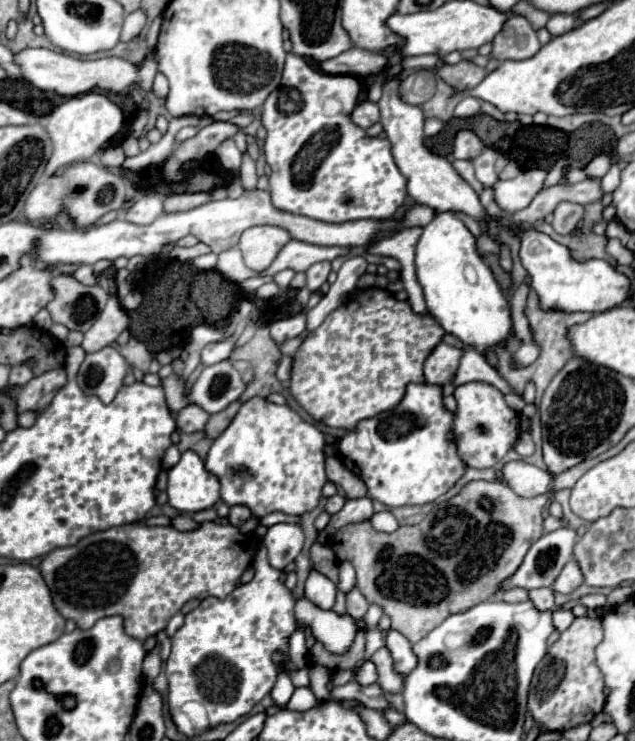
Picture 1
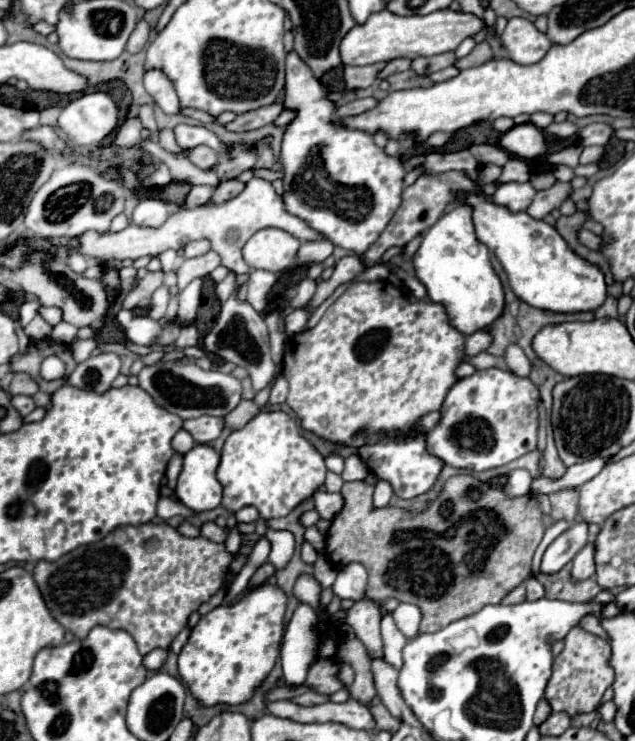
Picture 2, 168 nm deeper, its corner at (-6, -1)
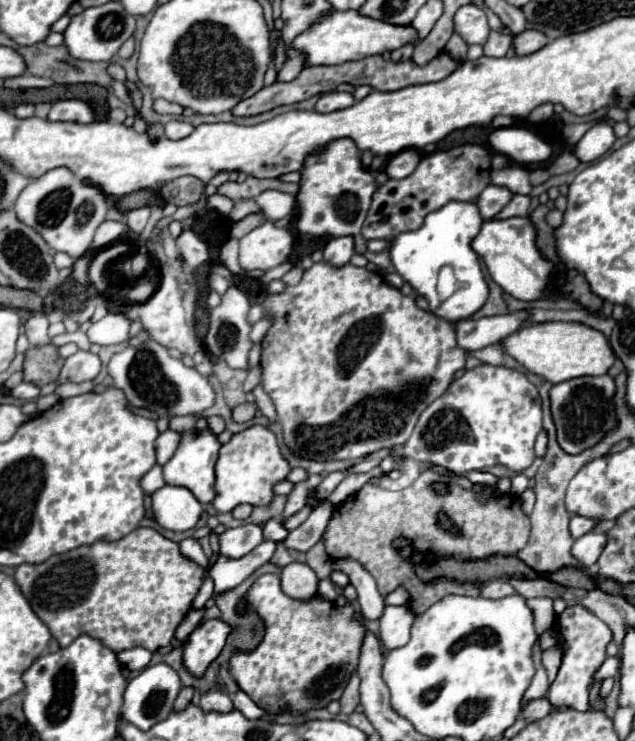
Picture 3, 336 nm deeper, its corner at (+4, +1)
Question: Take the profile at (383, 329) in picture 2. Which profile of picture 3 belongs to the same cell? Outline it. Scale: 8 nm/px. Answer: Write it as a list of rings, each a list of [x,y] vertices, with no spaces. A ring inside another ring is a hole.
[[[325,260],[315,262],[309,270],[305,270],[303,278],[295,286],[285,286],[283,292],[279,294],[267,294],[263,300],[263,314],[269,316],[271,326],[261,342],[261,386],[263,390],[271,396],[277,418],[283,428],[283,442],[289,446],[297,456],[307,458],[307,460],[361,460],[373,452],[379,452],[383,448],[395,448],[401,446],[409,440],[419,414],[435,400],[439,398],[449,384],[455,378],[457,370],[465,368],[467,354],[463,348],[459,348],[455,340],[455,324],[447,322],[443,318],[437,318],[435,314],[429,314],[417,306],[415,296],[405,296],[401,290],[389,286],[385,278],[369,268],[357,268],[353,264],[345,266],[333,266]]]

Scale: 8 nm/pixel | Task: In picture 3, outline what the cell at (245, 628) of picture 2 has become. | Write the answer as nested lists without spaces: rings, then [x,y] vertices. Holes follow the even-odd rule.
[[[209,620],[203,626],[195,628],[189,636],[189,642],[183,644],[185,666],[201,678],[211,660],[215,660],[225,646],[225,638],[229,632],[231,628],[223,620]]]

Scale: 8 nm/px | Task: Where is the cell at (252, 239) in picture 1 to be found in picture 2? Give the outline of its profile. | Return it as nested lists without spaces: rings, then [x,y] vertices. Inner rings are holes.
[[[263,228],[255,232],[243,248],[243,258],[253,270],[281,272],[295,264],[301,242],[279,228]]]

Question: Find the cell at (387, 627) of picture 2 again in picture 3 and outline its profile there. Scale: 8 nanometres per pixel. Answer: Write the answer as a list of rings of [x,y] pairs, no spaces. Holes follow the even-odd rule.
[[[335,558],[333,560],[333,570],[339,570],[339,572],[349,576],[349,582],[357,590],[357,600],[359,600],[361,614],[365,618],[377,620],[383,614],[385,598],[377,592],[377,584],[375,584],[373,576],[357,560],[351,560],[351,558]]]

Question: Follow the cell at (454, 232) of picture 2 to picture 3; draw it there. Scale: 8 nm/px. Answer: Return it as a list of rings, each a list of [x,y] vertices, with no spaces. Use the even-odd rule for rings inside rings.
[[[449,202],[443,208],[431,212],[417,230],[397,234],[389,246],[389,256],[397,274],[409,282],[419,296],[425,296],[433,314],[449,322],[459,322],[473,316],[485,304],[489,294],[479,266],[479,256],[471,248],[471,242],[479,234],[481,224],[483,218],[473,202]],[[441,266],[451,266],[455,278],[461,282],[461,288],[457,288],[447,300],[439,300],[435,290]]]

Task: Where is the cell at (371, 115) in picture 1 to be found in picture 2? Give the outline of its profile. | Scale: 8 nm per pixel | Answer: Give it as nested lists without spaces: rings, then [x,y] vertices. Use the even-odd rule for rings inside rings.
[[[375,98],[353,100],[353,102],[349,102],[349,104],[339,106],[339,108],[337,108],[337,112],[335,112],[335,116],[337,116],[337,118],[341,118],[341,120],[343,120],[343,118],[349,118],[349,116],[359,116],[359,114],[363,114],[363,112],[373,110],[377,104],[379,104],[379,102],[377,102]]]

